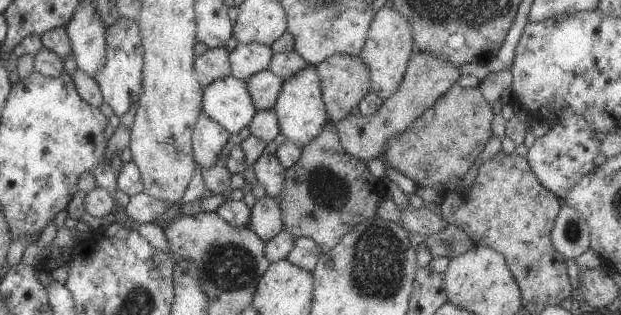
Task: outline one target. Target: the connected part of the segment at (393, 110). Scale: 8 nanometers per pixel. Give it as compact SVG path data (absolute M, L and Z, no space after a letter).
M415 50L408 59L405 73L398 88L388 97L378 110L371 115L352 115L348 113L334 123L342 148L353 157L364 161L376 158L384 150L388 137L401 133L409 124L416 120L434 101L446 92L460 76L458 67L434 53L424 53Z

